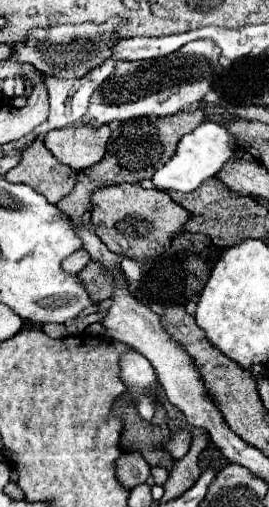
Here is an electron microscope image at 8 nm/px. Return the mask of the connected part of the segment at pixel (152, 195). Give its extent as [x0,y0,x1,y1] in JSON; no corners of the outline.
[92,184,188,260]

